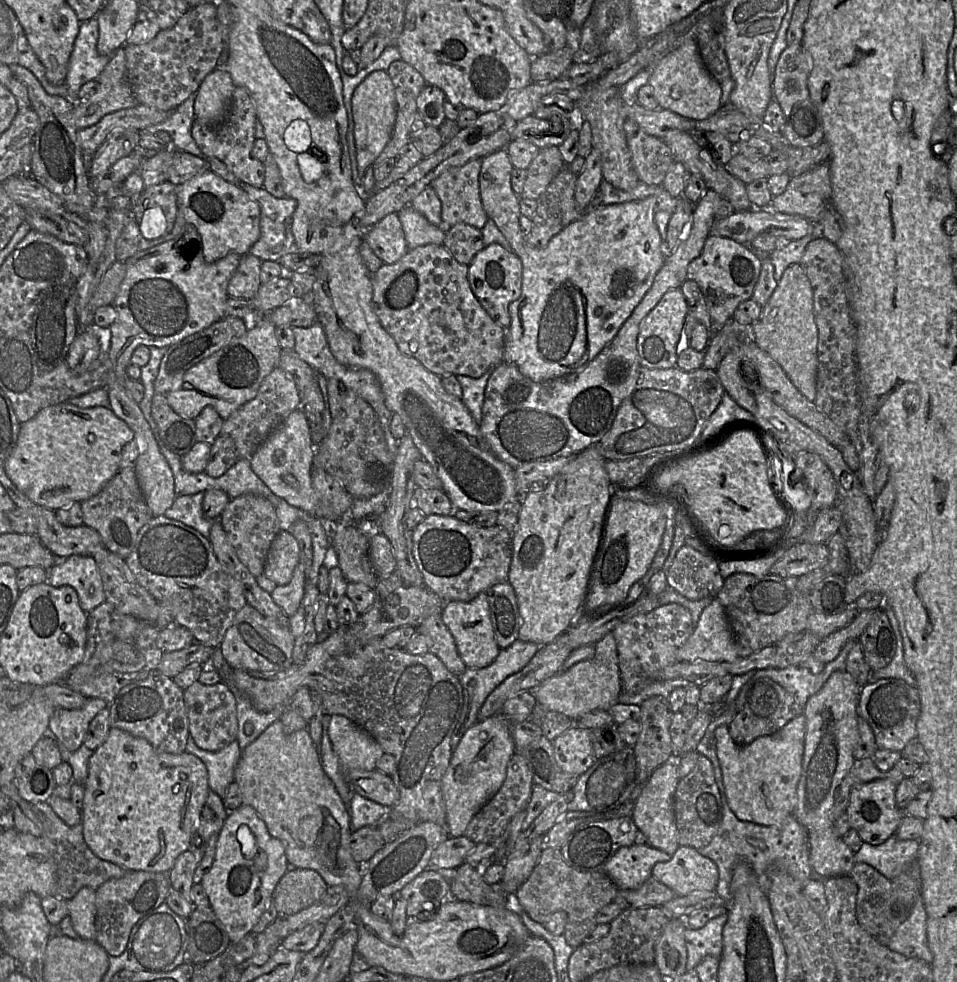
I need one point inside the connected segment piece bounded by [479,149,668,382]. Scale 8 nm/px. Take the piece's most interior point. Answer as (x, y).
(577, 292)

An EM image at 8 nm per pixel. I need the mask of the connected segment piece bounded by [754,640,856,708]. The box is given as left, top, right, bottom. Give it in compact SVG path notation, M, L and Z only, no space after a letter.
M849 640L841 649L838 656L826 663L823 671L819 674L812 674L800 665L793 665L782 669L760 669L755 671L754 676L772 679L790 693L796 702L804 708L808 699L822 688L834 671L845 669L847 656L855 641Z

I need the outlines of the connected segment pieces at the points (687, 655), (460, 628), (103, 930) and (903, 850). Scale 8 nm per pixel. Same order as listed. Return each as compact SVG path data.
M716 597L702 611L692 634L678 649L676 657L678 662L734 662L740 658L725 609Z
M486 592L478 594L469 602L445 602L441 617L454 637L458 653L467 668L480 669L492 664L500 653L493 630L490 606Z
M127 871L125 876L110 879L96 890L96 941L109 956L121 955L127 947L134 925L146 914L165 903L171 890L170 871Z
M895 834L880 845L863 842L855 852L855 862L874 867L888 879L902 873L905 865L918 856L919 841L901 840Z

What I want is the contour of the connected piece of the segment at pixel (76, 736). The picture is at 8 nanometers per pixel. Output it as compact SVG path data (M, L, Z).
M88 698L78 709L56 709L49 730L67 750L76 751L82 746L92 719L101 710L108 708L108 705L102 699Z

